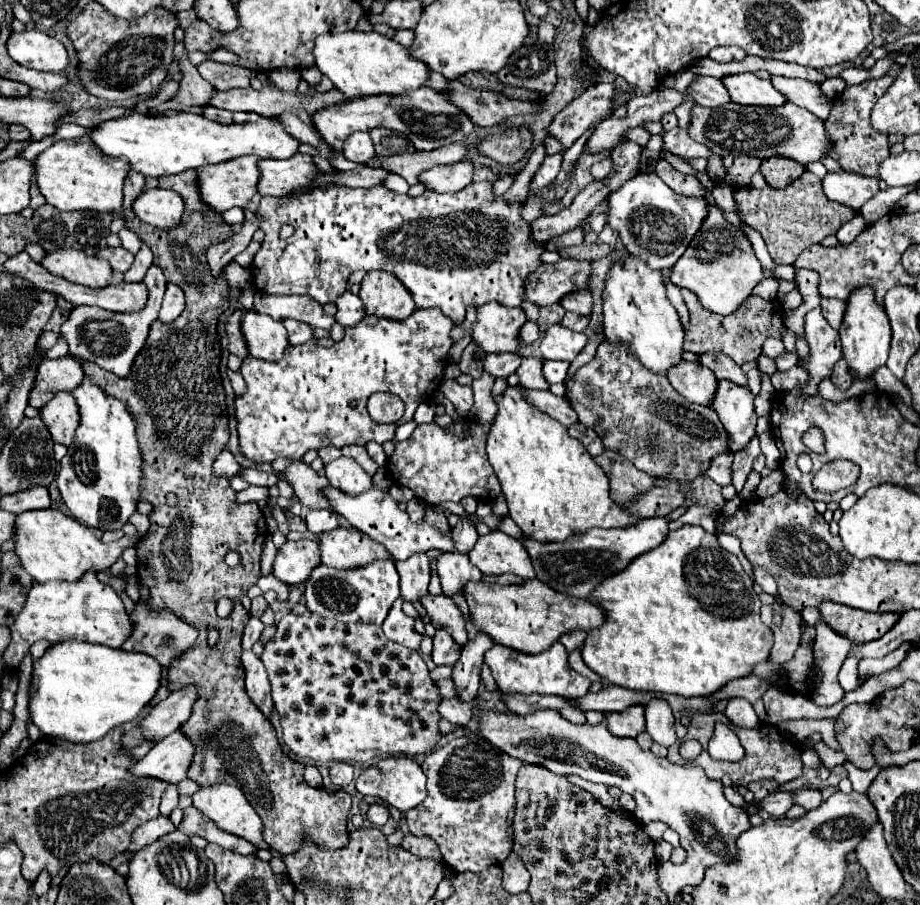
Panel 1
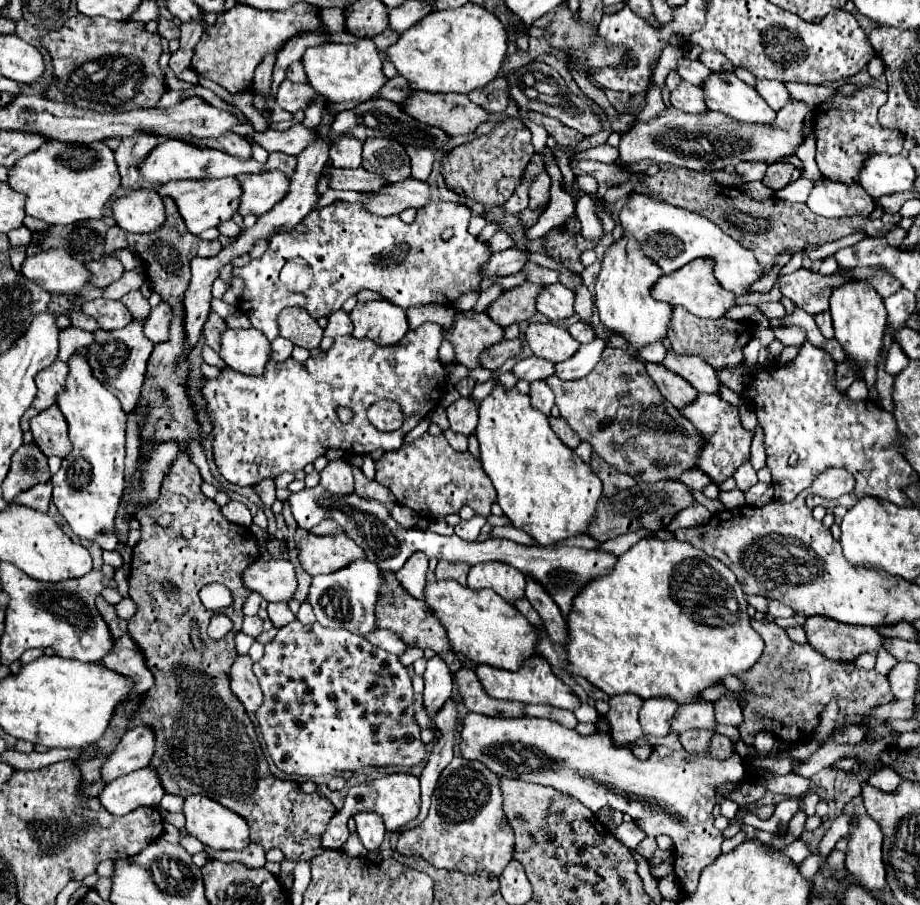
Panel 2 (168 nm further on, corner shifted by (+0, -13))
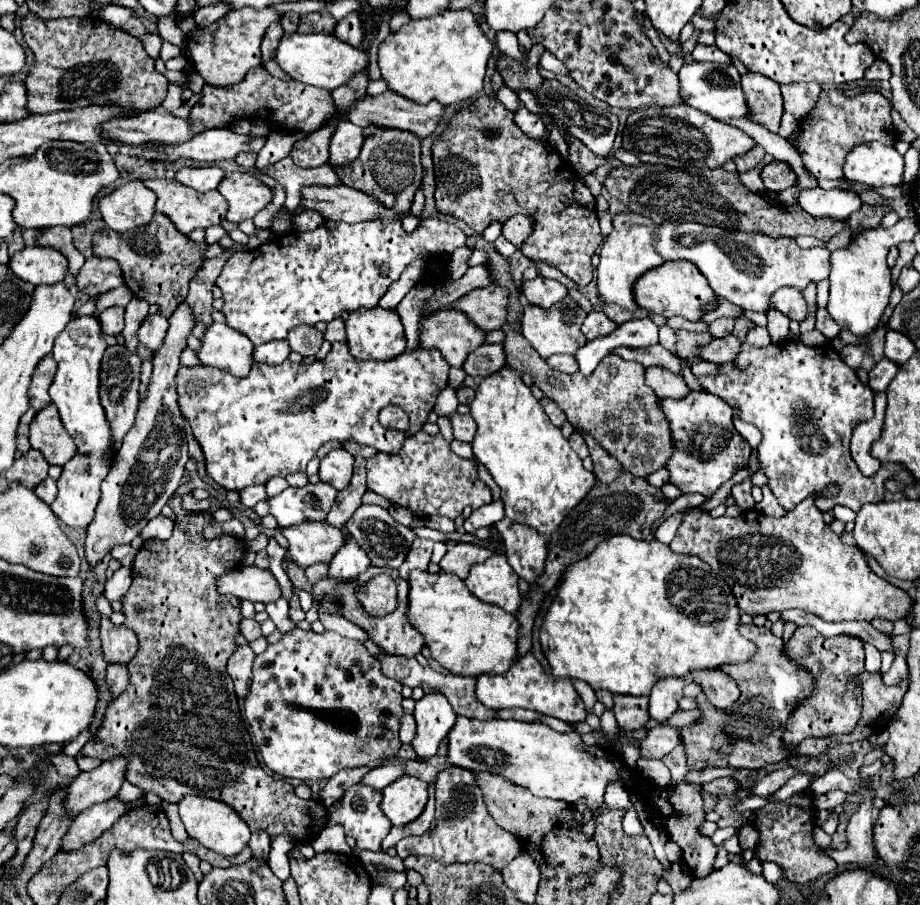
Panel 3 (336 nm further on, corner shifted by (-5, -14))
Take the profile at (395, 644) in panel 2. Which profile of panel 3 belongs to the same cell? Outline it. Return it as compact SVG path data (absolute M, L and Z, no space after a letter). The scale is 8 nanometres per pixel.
M322 606L318 608L318 620L322 622L324 630L338 632L340 636L354 638L354 640L360 640L360 642L368 640L366 632L364 632L360 626L356 626L356 624L348 622L348 620L346 620L346 618L342 618L342 616L330 616L330 612L322 612Z

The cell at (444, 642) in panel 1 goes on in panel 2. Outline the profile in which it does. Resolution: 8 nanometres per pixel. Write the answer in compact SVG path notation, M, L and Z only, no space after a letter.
M435 655L427 661L423 679L425 679L425 691L423 691L425 707L429 713L437 713L453 691L453 675L447 663L439 655Z

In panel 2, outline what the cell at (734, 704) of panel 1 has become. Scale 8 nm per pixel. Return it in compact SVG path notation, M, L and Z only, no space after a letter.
M721 697L715 703L715 717L717 717L717 723L721 723L721 725L739 727L743 723L741 705L737 701L733 701L733 699L727 699L727 697Z

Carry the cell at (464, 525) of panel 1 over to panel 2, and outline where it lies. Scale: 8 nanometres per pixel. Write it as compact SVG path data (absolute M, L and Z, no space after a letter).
M475 515L473 519L461 521L454 527L454 533L463 540L473 542L479 537L479 529L485 525L485 517Z

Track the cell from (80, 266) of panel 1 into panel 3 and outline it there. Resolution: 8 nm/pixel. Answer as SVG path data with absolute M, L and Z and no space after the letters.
M26 246L24 250L12 254L8 266L22 280L38 286L38 284L56 284L64 280L68 260L54 248Z

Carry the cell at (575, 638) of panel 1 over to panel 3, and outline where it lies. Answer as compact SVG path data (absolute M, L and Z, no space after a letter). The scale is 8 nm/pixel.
M502 518L496 528L502 534L506 558L514 572L526 582L534 582L544 570L544 560L548 554L546 538L534 532L534 528L512 522L510 518Z

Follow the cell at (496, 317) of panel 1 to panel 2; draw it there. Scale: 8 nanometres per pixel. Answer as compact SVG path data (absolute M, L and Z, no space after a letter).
M457 313L455 327L445 329L445 339L449 339L455 347L457 363L475 369L481 367L479 355L495 343L503 341L503 329L491 319L485 319L485 313L475 313L471 317Z

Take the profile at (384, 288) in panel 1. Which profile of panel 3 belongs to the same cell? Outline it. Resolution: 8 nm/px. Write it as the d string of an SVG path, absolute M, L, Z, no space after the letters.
M370 308L370 310L358 310L352 312L346 318L346 344L350 348L350 354L358 360L392 360L396 356L400 356L406 348L406 336L404 336L404 328L400 322L398 312L394 310L384 310L384 308Z

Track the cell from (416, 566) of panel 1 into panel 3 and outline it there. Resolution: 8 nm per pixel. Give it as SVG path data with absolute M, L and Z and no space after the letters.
M416 538L414 544L410 546L410 552L406 554L406 560L402 562L400 566L400 576L406 580L408 574L412 570L426 570L428 564L430 564L430 554L432 554L432 546L434 542L432 540L420 540Z

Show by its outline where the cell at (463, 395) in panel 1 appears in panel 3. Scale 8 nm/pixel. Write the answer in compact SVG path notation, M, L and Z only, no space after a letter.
M454 414L452 416L452 430L454 430L454 438L460 442L472 442L474 434L476 434L476 422L470 414Z

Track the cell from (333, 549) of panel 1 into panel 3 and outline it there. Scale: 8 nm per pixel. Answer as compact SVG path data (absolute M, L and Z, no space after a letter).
M302 522L288 528L280 528L288 540L288 556L300 568L308 568L316 562L330 562L338 548L344 544L340 528L322 522Z

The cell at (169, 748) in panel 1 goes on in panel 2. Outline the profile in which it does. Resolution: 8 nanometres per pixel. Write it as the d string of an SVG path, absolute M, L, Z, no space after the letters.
M147 765L145 769L137 769L109 783L99 795L99 799L101 805L113 815L125 815L143 805L157 807L163 795L165 789L161 785L157 769Z

